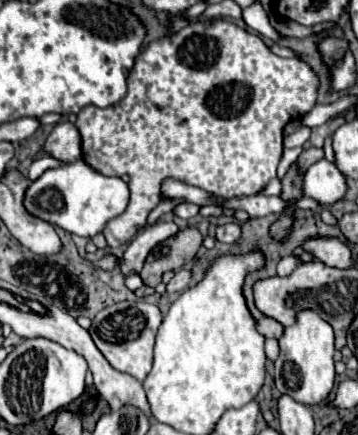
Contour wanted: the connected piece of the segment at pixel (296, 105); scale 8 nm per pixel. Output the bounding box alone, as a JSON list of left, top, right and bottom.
[76,19,318,247]

